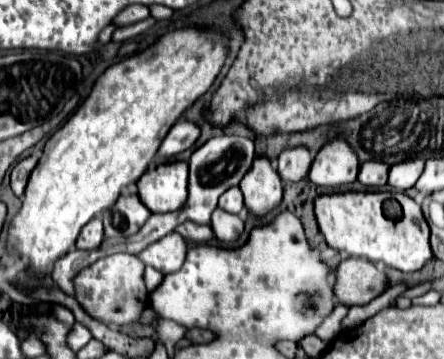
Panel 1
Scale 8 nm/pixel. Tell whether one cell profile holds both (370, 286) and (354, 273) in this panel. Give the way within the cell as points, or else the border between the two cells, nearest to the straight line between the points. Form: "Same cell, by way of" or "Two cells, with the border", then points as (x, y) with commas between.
Same cell, by way of (362, 279)

